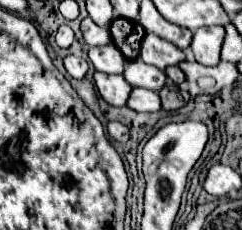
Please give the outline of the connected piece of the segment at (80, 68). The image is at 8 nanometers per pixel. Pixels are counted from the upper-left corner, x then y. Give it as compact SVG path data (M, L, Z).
M67 55L63 59L65 63L65 69L67 73L73 77L73 79L83 79L85 73L87 73L87 61L81 59L81 57L75 57L75 55Z

